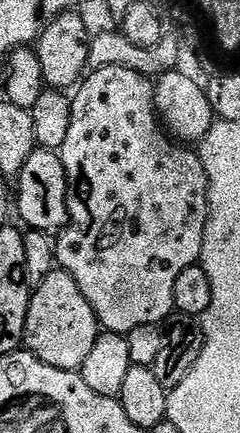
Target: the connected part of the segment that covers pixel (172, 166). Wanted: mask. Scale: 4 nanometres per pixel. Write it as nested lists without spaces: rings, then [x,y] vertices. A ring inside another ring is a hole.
[[[107,66],[106,68],[94,68],[82,79],[79,87],[71,96],[71,127],[67,130],[67,142],[59,150],[59,155],[65,172],[69,175],[69,224],[56,237],[57,263],[60,271],[71,274],[83,290],[83,296],[95,310],[98,325],[107,332],[120,332],[128,334],[135,330],[135,326],[147,326],[148,324],[161,324],[168,321],[174,315],[175,307],[175,282],[179,274],[188,267],[196,265],[201,259],[203,250],[203,238],[205,227],[209,221],[209,179],[205,173],[205,167],[200,155],[193,152],[192,147],[170,138],[158,115],[157,107],[153,101],[155,84],[152,79],[135,70],[127,70],[123,66]]]

